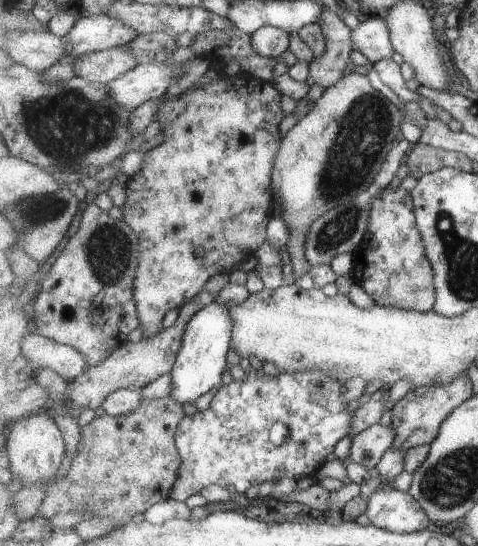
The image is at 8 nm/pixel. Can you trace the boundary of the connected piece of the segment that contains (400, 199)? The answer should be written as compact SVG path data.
M399 186L396 189L386 187L374 197L368 232L366 241L354 253L356 267L352 272L352 277L357 284L379 305L400 307L422 313L432 311L437 303L437 285L434 283L434 269L429 257L426 256L425 240L422 239L421 232L418 229L413 197L410 195L409 189L403 189Z

